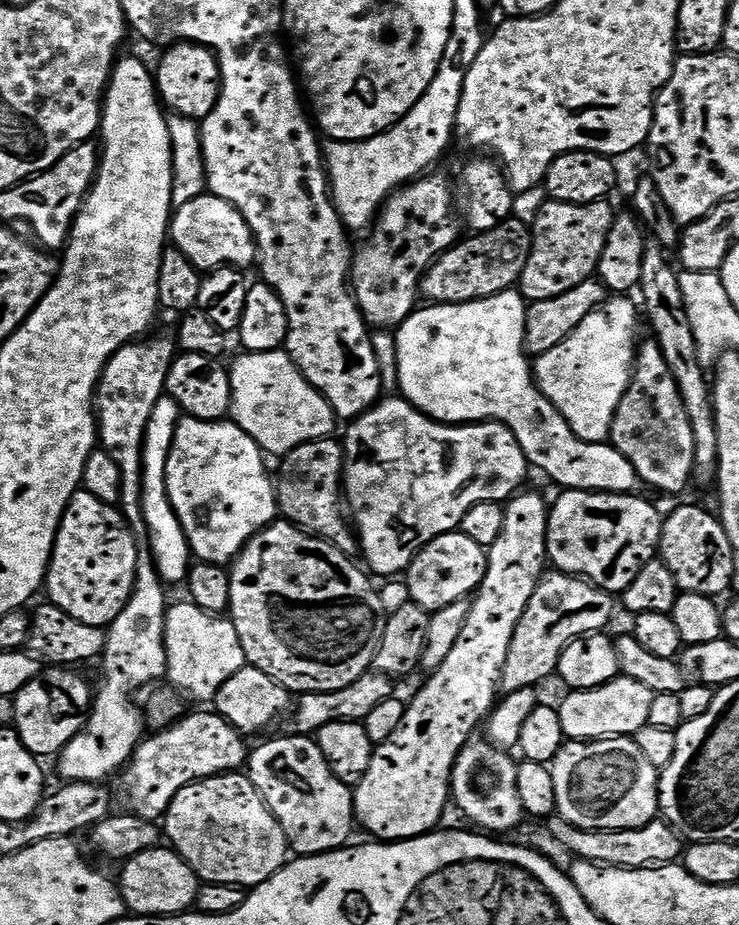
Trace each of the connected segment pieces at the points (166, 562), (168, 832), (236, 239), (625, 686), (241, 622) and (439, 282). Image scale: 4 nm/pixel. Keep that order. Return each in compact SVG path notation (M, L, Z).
M163 397L154 406L150 414L150 422L146 426L144 435L144 477L142 478L142 514L144 515L144 527L146 537L148 536L147 547L156 561L156 569L160 579L165 585L183 585L188 578L188 570L193 563L192 550L188 546L188 539L182 530L182 522L178 522L178 514L174 514L172 503L168 497L166 486L166 462L170 450L174 446L174 434L176 427L180 424L182 413L178 402L171 397Z
M240 770L206 777L178 790L162 817L162 832L167 843L205 884L234 884L237 888L251 890L278 874L290 859L288 839L278 818L274 818L252 779Z
M211 194L190 198L190 202L179 205L173 211L170 240L202 274L216 268L248 270L258 260L256 236L250 230L246 218L242 218L233 204Z
M621 674L616 679L606 682L597 688L591 688L585 692L572 690L567 694L569 696L561 704L558 704L558 711L560 721L562 722L562 730L569 741L611 740L614 736L632 738L635 737L638 730L642 730L649 724L650 702L654 693L646 686L642 686L642 682L634 682L634 678L630 678L629 676Z
M283 518L277 519L276 523L268 525L257 536L250 538L250 542L232 561L228 573L230 578L228 612L234 630L238 630L238 642L242 642L245 661L251 667L262 670L262 674L270 674L274 682L278 682L292 694L342 690L350 686L350 682L358 682L358 678L365 676L376 663L376 652L382 642L386 613L380 601L379 591L375 587L372 589L371 582L364 577L365 569L359 563L356 565L356 562L353 557L347 556L345 552L338 550L330 542L320 540L317 536L311 536L309 532L302 531L301 528L297 528L295 524L290 524Z
M516 217L508 219L493 231L461 239L427 269L420 280L421 297L429 303L461 304L493 297L513 289L532 249L531 227Z

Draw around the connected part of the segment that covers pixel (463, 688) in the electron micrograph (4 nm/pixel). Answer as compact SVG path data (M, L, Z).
M521 491L519 494L507 501L504 513L506 514L506 522L502 522L502 535L498 537L498 542L494 542L492 547L487 549L488 569L486 570L486 578L479 586L479 591L475 593L474 599L471 601L468 610L468 620L462 626L462 634L458 634L458 642L454 646L454 650L450 650L450 654L446 657L446 662L442 662L442 666L438 666L431 673L432 676L420 689L416 692L416 697L411 701L407 701L404 709L404 717L402 718L402 726L398 726L398 730L394 730L394 734L390 734L390 738L386 738L386 742L375 745L372 757L370 758L370 770L366 770L366 774L360 779L359 784L354 788L354 820L357 825L360 824L369 832L369 837L375 838L380 842L395 842L398 840L412 840L415 836L425 836L427 832L433 831L437 827L436 824L444 816L444 807L450 804L450 789L452 786L452 767L456 764L456 759L461 750L468 745L469 740L473 739L476 727L481 727L482 721L491 713L494 705L497 703L498 695L501 691L500 679L504 673L506 666L506 654L510 654L510 642L514 638L514 630L518 626L518 622L522 618L522 614L526 610L526 606L530 602L530 598L534 594L534 590L540 585L542 577L546 572L546 565L549 563L548 558L548 513L550 511L549 501L543 500L536 492Z

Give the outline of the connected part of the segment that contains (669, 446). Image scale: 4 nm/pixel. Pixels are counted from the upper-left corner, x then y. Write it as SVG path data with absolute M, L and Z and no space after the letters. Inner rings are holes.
M655 339L639 345L636 353L636 362L632 370L632 383L628 385L626 394L614 414L612 423L612 435L610 443L634 466L641 481L660 492L680 492L689 483L693 483L694 477L694 430L690 426L690 418L686 414L686 406L682 402L682 394L678 390L678 382L674 382L674 374L670 374L670 366L666 364L666 358L662 356L662 350L656 344Z

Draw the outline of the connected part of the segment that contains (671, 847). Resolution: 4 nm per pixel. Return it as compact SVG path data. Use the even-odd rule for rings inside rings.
M559 818L549 819L547 824L553 838L562 847L569 848L573 852L571 854L573 857L588 860L592 864L610 868L654 868L661 864L677 863L682 856L681 837L660 818L651 820L641 828L627 828L613 832L602 830L584 832Z

